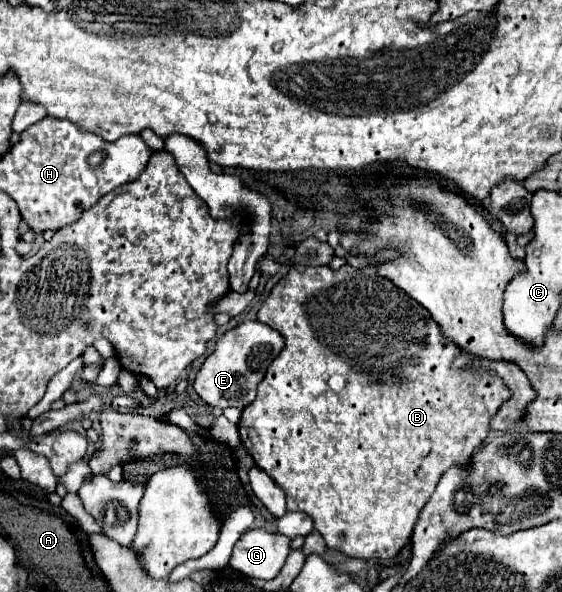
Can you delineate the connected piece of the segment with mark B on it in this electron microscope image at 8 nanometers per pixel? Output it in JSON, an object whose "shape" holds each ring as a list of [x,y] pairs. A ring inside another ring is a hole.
{"shape":[[[347,264],[339,270],[331,270],[329,266],[317,266],[317,268],[307,268],[303,272],[291,268],[289,274],[281,282],[277,282],[269,298],[263,302],[257,320],[281,332],[281,336],[285,338],[285,348],[271,362],[265,378],[259,382],[255,402],[251,402],[241,414],[239,434],[243,446],[253,456],[255,464],[263,472],[267,472],[273,478],[273,482],[285,492],[287,510],[299,510],[313,518],[313,526],[323,536],[327,548],[339,550],[351,558],[367,558],[367,560],[395,558],[399,550],[409,542],[413,524],[419,512],[423,510],[423,506],[427,504],[427,500],[431,498],[441,474],[449,466],[467,468],[471,464],[473,454],[481,448],[483,440],[491,430],[489,420],[497,414],[499,406],[507,398],[511,398],[511,390],[501,382],[501,378],[493,378],[485,372],[475,376],[471,372],[451,370],[451,360],[457,354],[457,350],[451,342],[447,342],[447,338],[443,338],[439,324],[431,318],[431,314],[421,304],[411,300],[403,290],[395,288],[391,282],[377,276],[373,266],[365,266],[361,270]]]}

